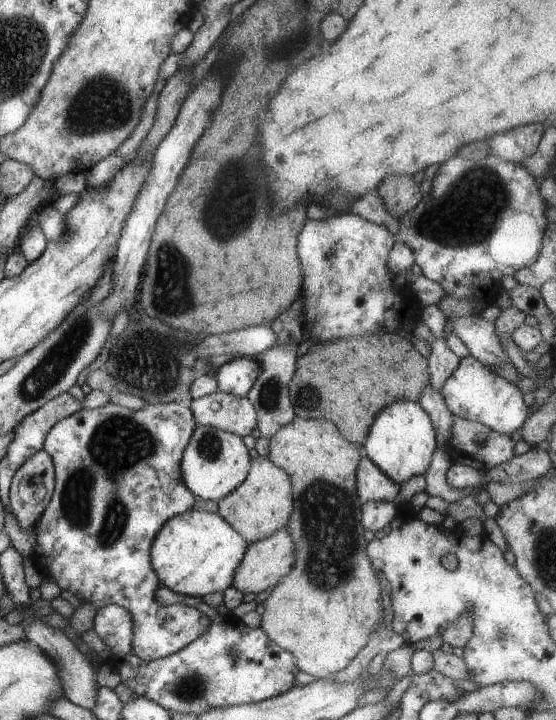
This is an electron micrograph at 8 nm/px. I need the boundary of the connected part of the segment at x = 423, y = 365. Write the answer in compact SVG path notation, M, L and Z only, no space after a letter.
M400 332L375 333L362 339L333 339L327 343L314 343L306 354L297 359L295 374L289 383L289 398L297 417L302 419L325 419L326 421L331 421L338 428L340 435L346 441L363 447L367 435L369 434L370 426L372 425L374 418L377 416L377 413L382 408L392 404L393 401L419 401L421 393L429 382L429 379L432 378L429 376L428 362L426 358L421 356L420 352L414 348L414 344L410 341L408 336Z

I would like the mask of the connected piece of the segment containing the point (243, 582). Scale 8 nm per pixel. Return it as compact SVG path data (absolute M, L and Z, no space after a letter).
M287 527L278 530L272 536L249 544L249 548L245 553L244 559L241 561L240 567L236 570L236 575L232 584L240 593L256 593L265 590L274 589L284 576L287 576L293 568L296 561L296 548L294 540L290 535Z

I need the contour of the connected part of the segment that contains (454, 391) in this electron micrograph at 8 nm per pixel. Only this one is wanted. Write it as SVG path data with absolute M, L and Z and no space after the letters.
M472 356L461 360L440 392L452 415L481 423L500 435L511 436L520 431L532 412L516 385L501 378Z

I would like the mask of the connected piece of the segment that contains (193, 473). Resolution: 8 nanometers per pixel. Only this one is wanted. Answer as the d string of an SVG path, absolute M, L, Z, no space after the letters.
M198 425L181 459L184 485L193 496L218 502L246 479L251 460L248 448L240 436L218 428Z

